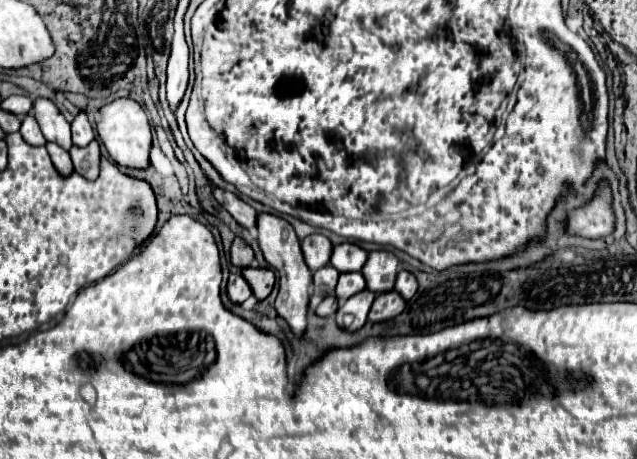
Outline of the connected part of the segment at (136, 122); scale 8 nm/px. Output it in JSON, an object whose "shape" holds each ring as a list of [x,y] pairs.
{"shape":[[[117,99],[101,109],[101,121],[97,125],[97,133],[103,145],[109,151],[109,157],[119,167],[131,169],[147,169],[149,167],[149,149],[151,149],[151,125],[141,109],[141,105],[133,99]]]}

